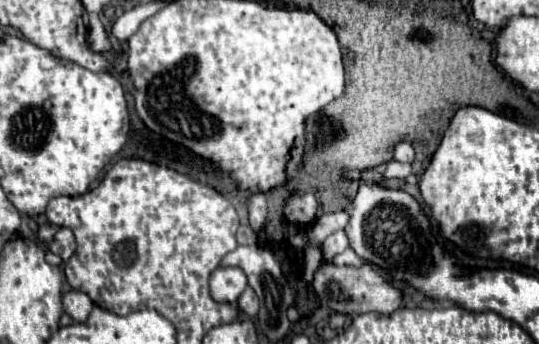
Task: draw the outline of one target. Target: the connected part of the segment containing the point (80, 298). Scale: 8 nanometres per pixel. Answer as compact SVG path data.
M69 291L69 293L63 295L63 309L65 309L67 315L73 317L73 321L85 323L89 313L91 313L91 309L93 309L93 303L85 293Z

